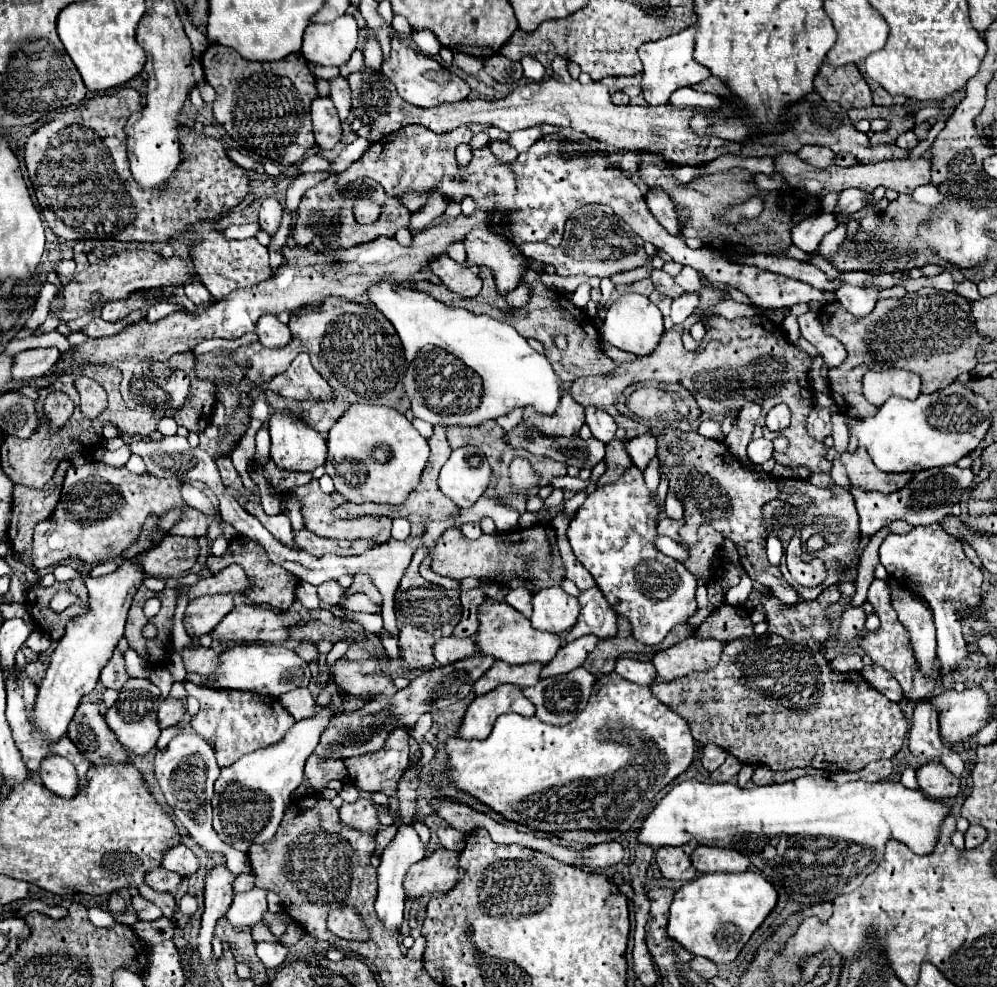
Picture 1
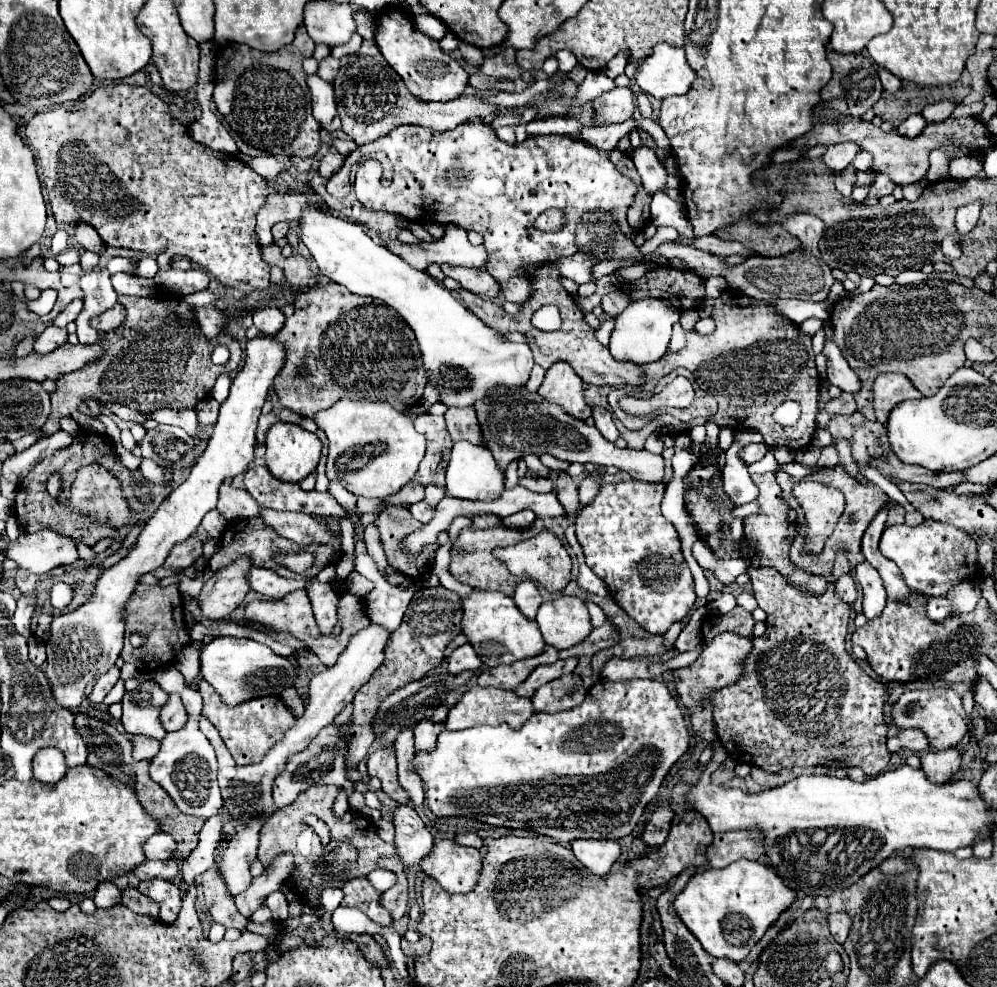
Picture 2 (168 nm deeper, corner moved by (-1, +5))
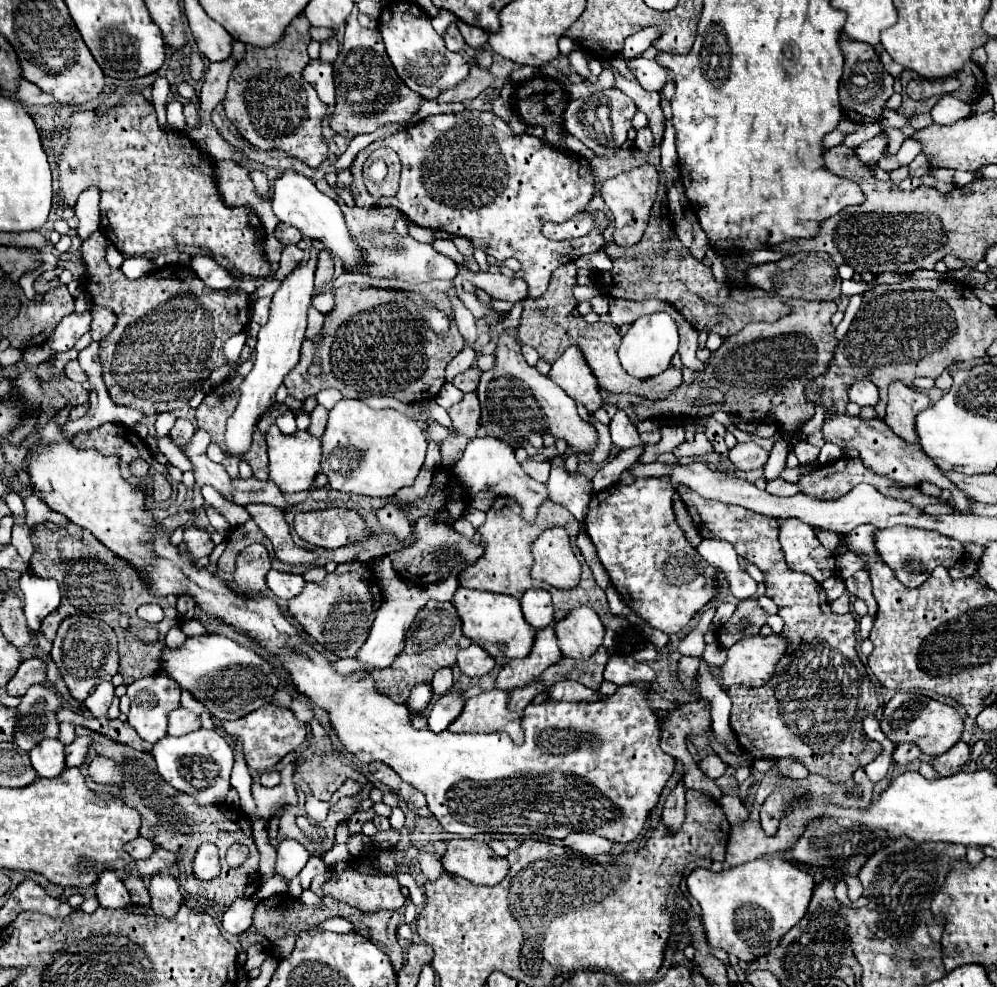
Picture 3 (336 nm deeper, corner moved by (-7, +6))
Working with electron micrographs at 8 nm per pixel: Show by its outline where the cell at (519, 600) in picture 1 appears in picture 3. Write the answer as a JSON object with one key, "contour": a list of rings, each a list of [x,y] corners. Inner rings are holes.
{"contour":[[[543,589],[525,591],[525,595],[521,597],[521,609],[523,609],[525,621],[533,629],[543,629],[549,623],[553,623],[555,609],[553,609],[553,603],[551,603],[551,595]]]}

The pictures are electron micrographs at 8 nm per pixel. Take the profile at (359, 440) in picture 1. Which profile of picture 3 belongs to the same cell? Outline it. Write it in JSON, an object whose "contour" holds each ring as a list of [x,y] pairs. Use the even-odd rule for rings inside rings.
{"contour":[[[343,399],[329,411],[321,449],[321,471],[329,477],[333,489],[369,497],[391,497],[401,487],[413,485],[423,467],[427,439],[419,423],[399,411],[375,411],[363,401]]]}

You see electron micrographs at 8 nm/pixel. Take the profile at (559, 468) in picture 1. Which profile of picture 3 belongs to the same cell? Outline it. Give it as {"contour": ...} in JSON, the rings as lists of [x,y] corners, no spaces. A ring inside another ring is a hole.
{"contour":[[[465,393],[463,399],[449,409],[449,417],[455,429],[467,437],[475,437],[475,431],[479,427],[479,413],[481,407],[479,407],[477,393]]]}

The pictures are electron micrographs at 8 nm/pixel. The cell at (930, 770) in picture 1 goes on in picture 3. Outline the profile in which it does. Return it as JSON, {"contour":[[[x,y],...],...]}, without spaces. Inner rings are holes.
{"contour":[[[959,739],[947,753],[937,755],[933,759],[933,767],[941,777],[949,777],[949,775],[961,771],[969,759],[971,759],[971,745],[965,743],[963,739]]]}

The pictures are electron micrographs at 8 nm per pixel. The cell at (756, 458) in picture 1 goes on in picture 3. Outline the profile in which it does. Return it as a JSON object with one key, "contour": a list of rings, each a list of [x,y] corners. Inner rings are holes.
{"contour":[[[753,441],[737,443],[733,449],[729,449],[731,463],[741,471],[751,471],[757,467],[763,467],[767,463],[767,457],[769,457],[769,453]]]}

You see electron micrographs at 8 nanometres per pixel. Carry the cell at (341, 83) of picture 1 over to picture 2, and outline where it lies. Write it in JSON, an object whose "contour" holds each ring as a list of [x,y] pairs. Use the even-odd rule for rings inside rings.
{"contour":[[[325,58],[321,64],[319,64],[319,76],[323,78],[323,80],[327,80],[327,82],[333,82],[333,78],[335,78],[335,74],[339,72],[339,62],[335,60],[335,58]]]}

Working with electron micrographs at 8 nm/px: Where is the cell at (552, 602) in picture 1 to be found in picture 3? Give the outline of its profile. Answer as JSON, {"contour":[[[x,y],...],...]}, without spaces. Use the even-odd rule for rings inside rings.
{"contour":[[[577,607],[567,619],[555,623],[559,647],[565,657],[589,659],[601,645],[605,627],[591,607]]]}

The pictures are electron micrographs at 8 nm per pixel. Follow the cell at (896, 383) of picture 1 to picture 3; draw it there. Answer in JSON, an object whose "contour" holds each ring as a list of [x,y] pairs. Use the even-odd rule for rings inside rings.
{"contour":[[[899,381],[889,385],[889,401],[887,401],[887,415],[885,423],[897,433],[901,439],[909,443],[917,443],[915,431],[915,417],[921,409],[927,409],[931,399],[925,393],[919,393]]]}

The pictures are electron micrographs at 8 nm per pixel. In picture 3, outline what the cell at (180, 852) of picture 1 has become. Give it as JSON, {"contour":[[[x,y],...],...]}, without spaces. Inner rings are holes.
{"contour":[[[135,837],[133,841],[129,841],[127,845],[125,845],[125,851],[131,855],[131,859],[145,859],[145,857],[149,857],[151,853],[153,853],[153,849],[155,849],[155,845],[151,843],[151,841],[147,841],[145,837]]]}

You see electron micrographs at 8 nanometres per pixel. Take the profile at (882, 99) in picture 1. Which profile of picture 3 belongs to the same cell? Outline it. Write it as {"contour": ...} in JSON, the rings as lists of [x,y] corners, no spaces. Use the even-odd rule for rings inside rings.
{"contour":[[[881,49],[881,53],[879,53],[879,59],[881,59],[881,63],[883,63],[883,67],[893,75],[893,77],[897,77],[901,71],[903,71],[903,65],[899,65],[899,63],[895,63],[891,57],[889,57],[889,53],[885,51],[885,49]]]}

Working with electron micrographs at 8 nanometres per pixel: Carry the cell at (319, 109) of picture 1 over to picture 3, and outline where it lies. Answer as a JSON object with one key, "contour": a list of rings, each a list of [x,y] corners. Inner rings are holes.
{"contour":[[[319,59],[311,61],[305,69],[303,69],[303,79],[309,81],[317,93],[319,93],[319,99],[323,103],[327,103],[329,107],[335,105],[335,85],[333,85],[333,69],[329,63],[323,63]]]}

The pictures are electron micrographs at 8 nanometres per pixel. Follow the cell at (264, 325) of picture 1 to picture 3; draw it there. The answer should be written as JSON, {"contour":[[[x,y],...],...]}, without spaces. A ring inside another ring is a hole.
{"contour":[[[271,297],[257,299],[255,305],[251,305],[251,321],[265,325],[267,319],[269,319],[269,305],[271,305]]]}

